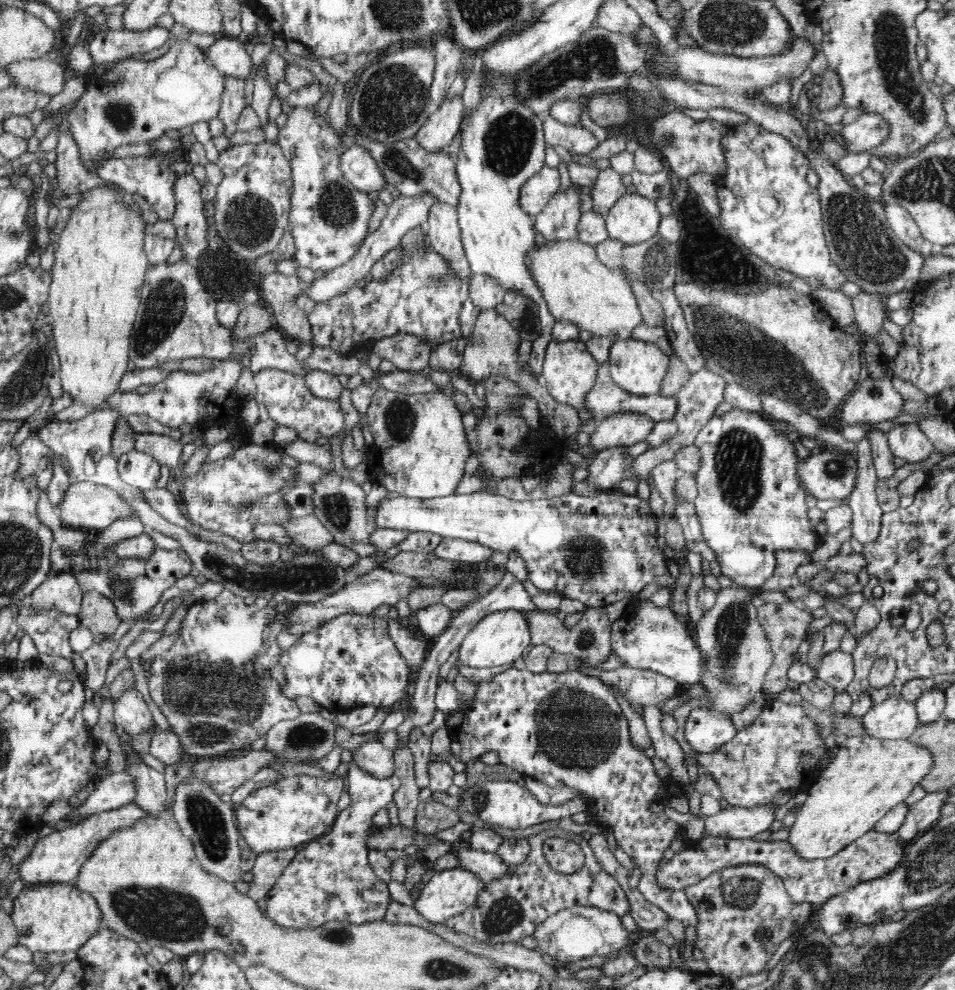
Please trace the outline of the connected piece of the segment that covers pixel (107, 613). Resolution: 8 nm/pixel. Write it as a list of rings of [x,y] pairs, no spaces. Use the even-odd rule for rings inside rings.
[[[84,590],[78,618],[80,626],[94,635],[104,634],[105,639],[112,638],[121,623],[113,602],[93,590]]]

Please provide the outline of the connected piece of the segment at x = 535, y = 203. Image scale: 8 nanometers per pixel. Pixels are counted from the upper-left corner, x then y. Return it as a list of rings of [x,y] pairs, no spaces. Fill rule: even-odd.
[[[544,165],[531,179],[528,179],[519,192],[521,209],[530,218],[535,218],[549,200],[560,190],[560,173],[557,168]]]

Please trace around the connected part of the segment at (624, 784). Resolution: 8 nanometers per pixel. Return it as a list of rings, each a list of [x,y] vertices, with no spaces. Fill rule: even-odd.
[[[512,667],[496,674],[490,681],[476,683],[475,694],[472,706],[463,704],[459,694],[458,708],[448,714],[445,726],[449,732],[452,754],[466,764],[493,750],[499,754],[502,764],[517,770],[524,777],[531,777],[551,787],[564,785],[578,789],[580,798],[588,803],[589,818],[604,829],[611,828],[617,846],[635,859],[641,872],[637,888],[643,897],[662,908],[671,919],[680,920],[685,927],[696,929],[699,919],[685,891],[660,888],[655,877],[664,851],[670,847],[674,837],[684,834],[684,826],[672,821],[664,810],[654,813],[649,807],[653,802],[662,802],[667,796],[683,795],[681,784],[672,780],[671,776],[658,777],[651,758],[644,755],[644,750],[632,745],[628,735],[628,721],[609,687],[595,676],[586,676],[578,670],[534,674],[528,669]]]

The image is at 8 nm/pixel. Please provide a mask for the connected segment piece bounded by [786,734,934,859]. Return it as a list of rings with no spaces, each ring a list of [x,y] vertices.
[[[866,734],[847,737],[836,747],[835,757],[824,767],[806,790],[807,799],[798,810],[795,822],[786,841],[804,859],[834,856],[853,840],[864,836],[891,808],[904,803],[910,792],[920,785],[920,780],[932,770],[932,752],[910,739],[880,740]]]

